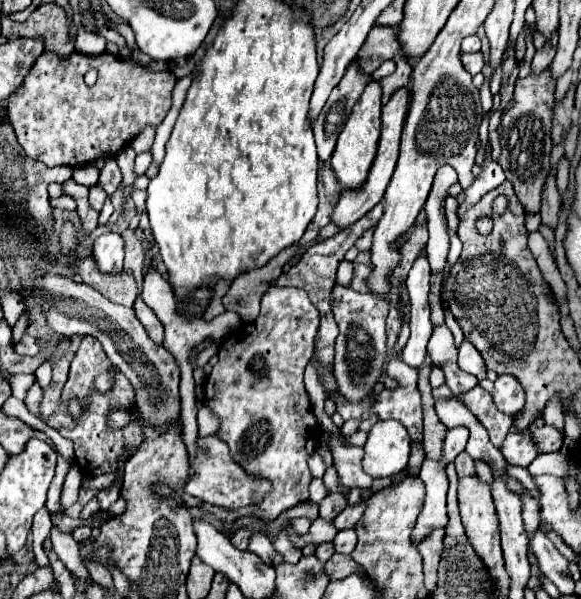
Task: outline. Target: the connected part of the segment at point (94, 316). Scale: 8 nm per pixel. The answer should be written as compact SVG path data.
M59 274L35 276L33 284L33 298L43 308L43 314L47 316L47 322L53 328L47 340L63 340L71 334L83 332L97 338L103 344L111 364L119 372L125 372L125 376L133 384L135 398L137 402L141 402L141 414L145 414L149 422L161 422L161 426L165 426L165 422L171 422L173 418L181 416L179 366L171 352L151 342L147 332L143 330L143 324L137 320L133 308L113 304L91 286L77 284L75 280Z

